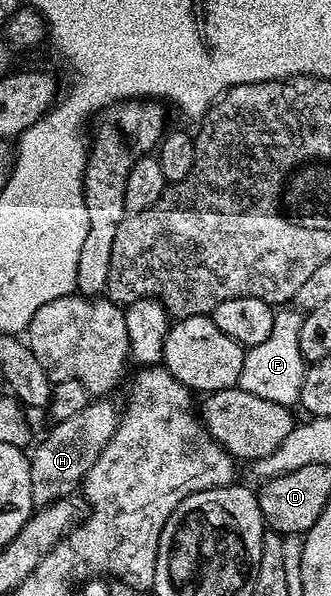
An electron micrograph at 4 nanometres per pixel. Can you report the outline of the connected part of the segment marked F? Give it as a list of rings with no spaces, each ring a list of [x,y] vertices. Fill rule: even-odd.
[[[275,311],[272,322],[272,334],[260,342],[260,346],[249,349],[244,358],[242,373],[237,387],[248,390],[248,394],[256,394],[260,398],[268,398],[277,404],[297,405],[300,401],[300,390],[306,377],[307,363],[300,354],[300,330],[303,313]]]

